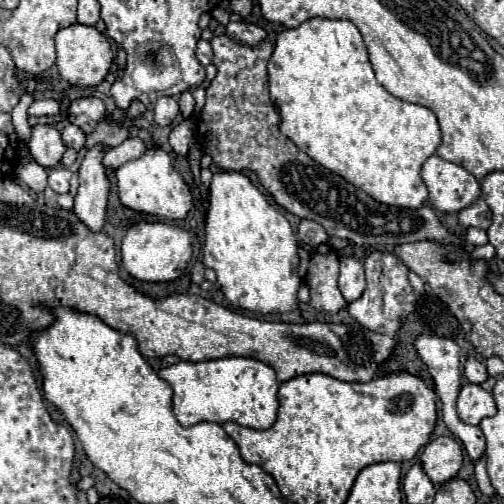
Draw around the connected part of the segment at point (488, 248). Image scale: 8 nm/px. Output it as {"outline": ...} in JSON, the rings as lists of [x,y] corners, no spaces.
{"outline":[[[490,244],[484,246],[472,248],[470,252],[470,260],[485,259],[490,261],[495,256],[495,248]]]}

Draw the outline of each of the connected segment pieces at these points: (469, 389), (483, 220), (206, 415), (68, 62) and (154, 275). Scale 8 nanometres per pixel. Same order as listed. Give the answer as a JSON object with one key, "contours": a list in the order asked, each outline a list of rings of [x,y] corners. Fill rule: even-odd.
{"contours":[[[[466,384],[458,394],[458,416],[466,424],[480,424],[482,418],[494,416],[496,404],[490,392],[482,390],[482,386]]],[[[478,200],[476,204],[460,210],[458,220],[460,220],[460,224],[462,224],[464,228],[474,226],[474,228],[488,230],[488,226],[490,226],[490,222],[492,222],[492,212],[490,212],[490,208],[488,208],[488,204],[486,204],[484,200]]],[[[230,356],[204,362],[178,362],[162,368],[158,376],[174,390],[174,414],[182,426],[198,422],[236,422],[246,428],[266,430],[278,418],[280,382],[276,380],[274,368],[262,360]]],[[[72,24],[56,34],[56,52],[58,52],[58,72],[64,80],[76,86],[96,86],[100,84],[112,66],[114,54],[110,48],[110,40],[106,34],[98,32],[94,26],[82,26],[82,24]]],[[[138,222],[128,228],[122,240],[122,264],[124,268],[142,282],[170,282],[176,280],[192,258],[190,234],[166,222]]]]}

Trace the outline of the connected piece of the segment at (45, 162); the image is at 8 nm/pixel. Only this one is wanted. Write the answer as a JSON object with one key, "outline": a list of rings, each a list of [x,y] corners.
{"outline":[[[34,126],[32,140],[28,146],[30,146],[32,158],[44,168],[60,166],[60,160],[66,152],[62,134],[54,126]]]}

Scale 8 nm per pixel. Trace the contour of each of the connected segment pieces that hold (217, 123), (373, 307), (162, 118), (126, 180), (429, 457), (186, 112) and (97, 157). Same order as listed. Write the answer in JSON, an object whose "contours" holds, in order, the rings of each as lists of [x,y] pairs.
{"contours":[[[[214,36],[210,44],[214,48],[214,66],[218,74],[206,88],[206,104],[198,118],[198,140],[206,142],[214,164],[222,170],[252,170],[276,204],[298,218],[322,224],[328,236],[346,238],[360,246],[400,246],[420,240],[454,246],[462,244],[462,238],[438,220],[432,206],[420,206],[418,210],[378,206],[366,192],[302,156],[298,146],[280,132],[280,114],[270,100],[266,64],[274,46],[268,40],[256,46],[242,46],[228,36]]],[[[372,252],[364,262],[364,270],[366,270],[366,290],[358,300],[348,304],[348,312],[364,328],[396,338],[400,318],[416,308],[416,296],[408,282],[408,268],[392,252]]],[[[172,96],[158,98],[156,108],[154,108],[154,120],[156,120],[156,124],[168,126],[168,124],[174,122],[176,116],[178,116],[178,102],[176,102],[176,98],[172,98]]],[[[130,128],[130,136],[140,136],[148,144],[148,150],[142,158],[130,160],[116,170],[120,202],[132,210],[154,214],[164,220],[184,220],[192,210],[192,194],[186,182],[182,180],[182,176],[174,170],[170,156],[164,150],[154,148],[146,130]]],[[[436,438],[422,452],[422,468],[434,484],[448,482],[462,468],[462,444],[454,438]]],[[[188,90],[180,96],[180,114],[184,118],[194,118],[196,116],[196,102],[194,102],[194,98]]],[[[96,144],[86,152],[78,170],[80,188],[74,196],[76,216],[94,232],[102,230],[104,226],[108,192],[110,192],[110,182],[106,178],[104,164],[102,164],[104,154],[106,154],[104,144]]]]}

